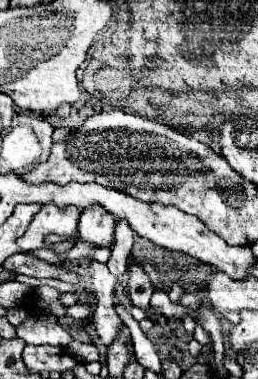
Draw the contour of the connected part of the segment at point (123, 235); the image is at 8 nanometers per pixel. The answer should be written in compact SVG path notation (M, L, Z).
M119 220L115 224L115 246L113 246L113 260L107 264L111 268L125 268L125 258L133 248L133 230L127 222Z

